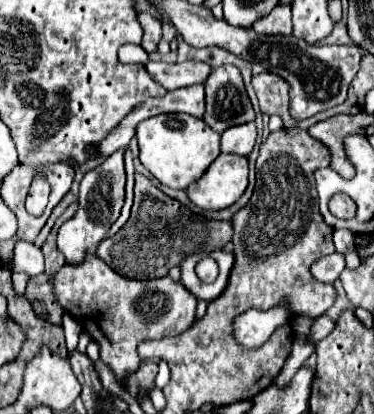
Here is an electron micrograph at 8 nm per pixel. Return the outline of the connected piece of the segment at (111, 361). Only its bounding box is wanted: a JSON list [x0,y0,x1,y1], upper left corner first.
[51,253,197,389]

